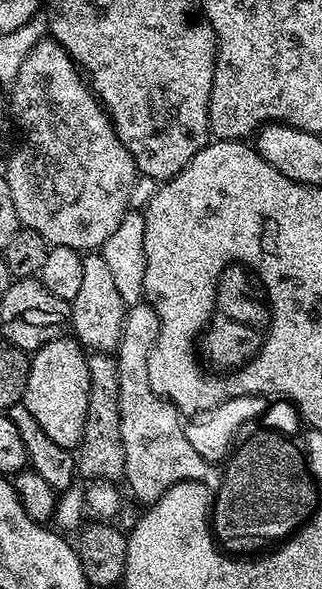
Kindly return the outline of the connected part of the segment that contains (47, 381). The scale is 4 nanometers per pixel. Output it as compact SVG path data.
M61 334L56 339L46 342L46 346L42 346L37 352L31 353L30 359L30 378L26 378L26 394L22 403L28 407L30 414L34 414L38 426L46 430L47 436L58 442L58 446L69 450L79 449L86 426L86 410L90 406L90 370L85 349L80 341L71 335Z

